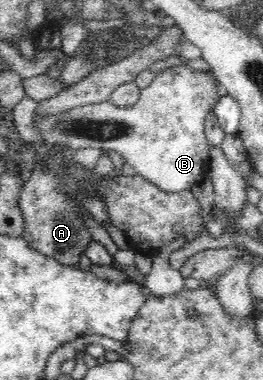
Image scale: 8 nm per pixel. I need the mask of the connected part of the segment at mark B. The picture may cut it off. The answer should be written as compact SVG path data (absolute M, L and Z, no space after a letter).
M182 65L167 68L156 74L149 86L140 92L140 98L134 106L122 108L104 101L86 106L76 106L72 110L54 114L54 116L32 116L34 127L40 129L42 141L37 148L45 149L52 146L65 146L65 148L78 151L82 148L115 150L125 158L137 174L140 174L152 184L155 184L164 192L184 192L190 190L201 182L207 174L208 151L210 144L204 133L204 120L221 96L214 84L211 73L194 71L192 68Z

